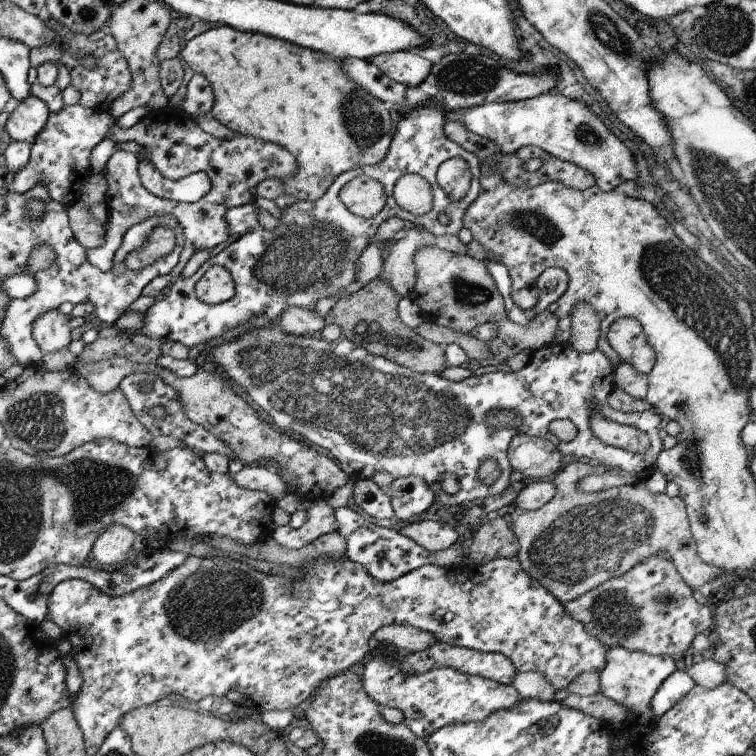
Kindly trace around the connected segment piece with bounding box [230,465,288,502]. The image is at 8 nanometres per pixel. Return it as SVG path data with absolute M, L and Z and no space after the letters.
M260 466L244 467L236 473L231 474L234 484L238 483L242 488L251 491L267 492L275 502L282 500L288 493L288 485L285 480L274 470Z

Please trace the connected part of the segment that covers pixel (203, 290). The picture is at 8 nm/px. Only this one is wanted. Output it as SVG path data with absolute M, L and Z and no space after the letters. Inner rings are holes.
M214 265L209 268L195 286L195 295L198 300L209 305L226 302L234 296L234 293L234 281L223 265Z

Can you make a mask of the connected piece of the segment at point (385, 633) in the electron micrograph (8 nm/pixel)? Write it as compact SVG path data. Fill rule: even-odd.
M388 625L380 628L372 634L373 644L387 643L408 650L408 652L420 652L430 648L437 638L429 632L420 630L412 625Z

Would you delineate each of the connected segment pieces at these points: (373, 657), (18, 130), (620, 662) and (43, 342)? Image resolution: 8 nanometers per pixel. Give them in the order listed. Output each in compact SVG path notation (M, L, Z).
M382 648L381 653L372 653L365 661L362 682L366 694L380 707L392 707L402 711L403 723L421 739L448 724L482 722L498 710L510 710L518 704L521 696L513 685L506 686L495 680L478 675L464 674L454 668L432 668L426 674L404 674L394 660L394 650Z
M32 94L22 102L13 101L7 109L10 113L6 126L8 134L13 140L26 140L31 144L44 130L51 114L48 105Z
M614 646L606 650L606 666L600 672L600 694L614 700L628 710L627 718L637 717L641 734L648 734L657 718L650 708L651 698L667 676L680 666L670 656L656 656L644 652L626 650L624 646Z
M58 309L44 312L32 324L32 338L39 344L43 354L58 352L72 340L70 325L71 314L62 314Z

